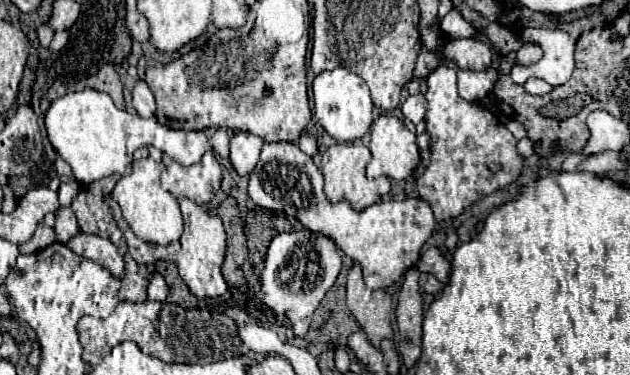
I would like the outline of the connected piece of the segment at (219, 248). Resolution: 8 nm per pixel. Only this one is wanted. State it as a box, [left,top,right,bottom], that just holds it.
[141,199,229,299]

